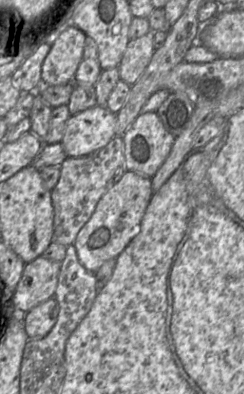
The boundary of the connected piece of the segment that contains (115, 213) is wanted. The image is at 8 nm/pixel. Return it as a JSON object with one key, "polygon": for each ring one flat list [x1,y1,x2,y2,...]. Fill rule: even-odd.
{"polygon":[[126,170,121,179,101,197,94,213,79,231,73,244,80,263,88,271,95,273,104,262,117,258,130,244,140,231,153,193,151,178]]}

